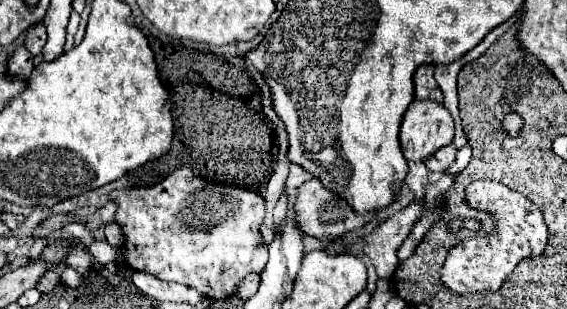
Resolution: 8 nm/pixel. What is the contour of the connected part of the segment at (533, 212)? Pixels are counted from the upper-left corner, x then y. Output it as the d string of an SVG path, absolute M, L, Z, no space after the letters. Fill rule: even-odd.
M474 181L466 191L468 205L486 211L492 215L494 231L486 237L472 237L460 241L448 251L446 263L442 267L442 281L448 289L456 293L478 293L478 291L496 291L502 281L514 271L514 267L522 259L530 256L536 257L544 251L548 241L548 227L544 219L540 221L540 209L528 201L524 195L504 187L502 183L494 181ZM506 231L506 233L500 233Z

